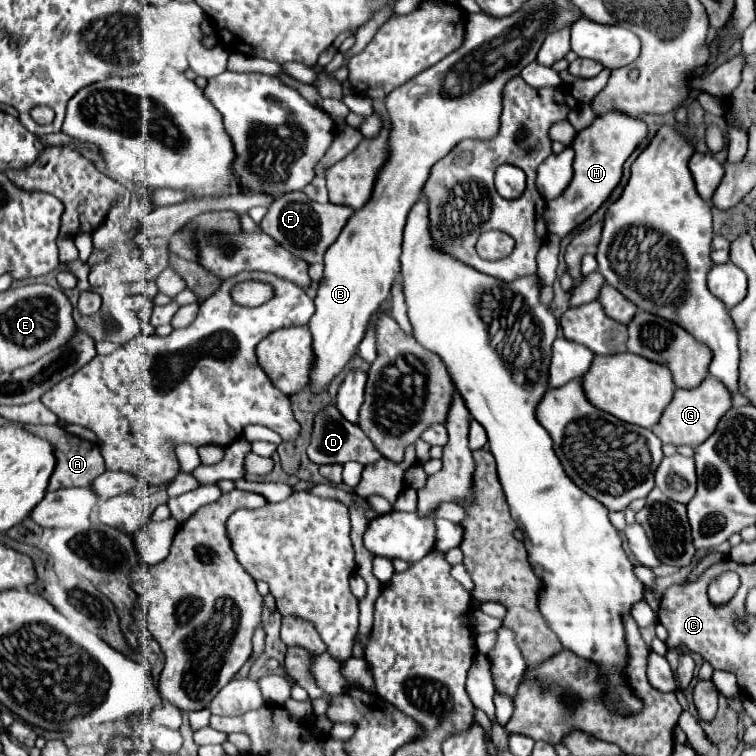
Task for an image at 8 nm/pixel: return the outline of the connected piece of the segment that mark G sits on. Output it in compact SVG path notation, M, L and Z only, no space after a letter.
M709 376L703 380L703 384L699 384L693 390L677 390L671 404L665 408L659 424L653 428L655 436L659 436L659 440L663 444L673 444L673 446L699 446L703 444L713 430L717 428L717 422L725 416L725 412L733 406L733 396L731 392L727 392L725 384L719 382L717 378Z

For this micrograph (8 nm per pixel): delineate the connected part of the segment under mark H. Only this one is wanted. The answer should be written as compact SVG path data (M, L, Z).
M617 112L599 116L587 128L577 132L571 144L571 148L575 150L575 164L573 164L575 176L561 196L547 202L545 208L547 230L551 234L557 234L559 238L565 238L579 224L583 224L591 214L595 214L619 184L623 176L625 160L633 154L633 150L645 136L647 136L647 126L643 120L635 120Z

